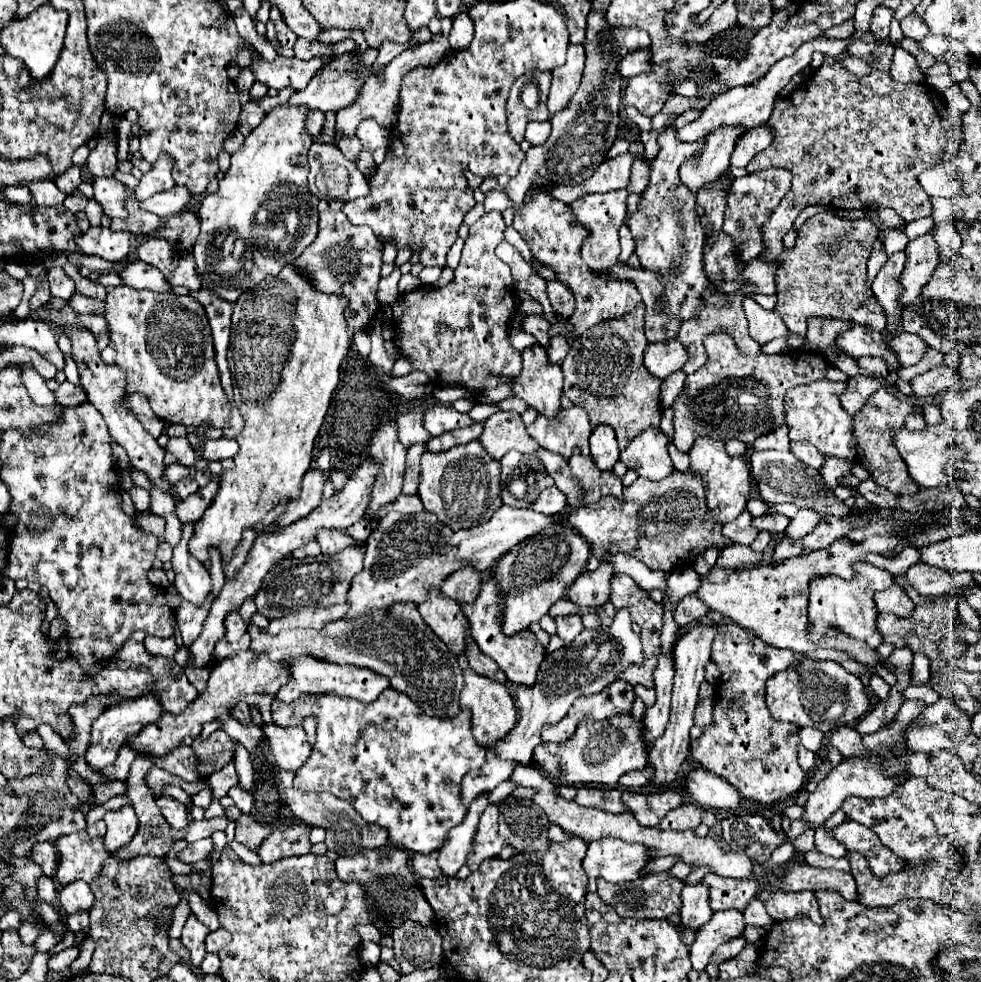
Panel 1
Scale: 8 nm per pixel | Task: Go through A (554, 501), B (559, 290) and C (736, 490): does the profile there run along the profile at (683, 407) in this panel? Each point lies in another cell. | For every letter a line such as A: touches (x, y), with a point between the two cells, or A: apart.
A: apart
B: apart
C: touches (705, 435)

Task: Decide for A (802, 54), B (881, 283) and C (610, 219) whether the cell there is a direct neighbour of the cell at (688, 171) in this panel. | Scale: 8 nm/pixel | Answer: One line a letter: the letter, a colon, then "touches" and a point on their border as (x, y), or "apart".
A: touches (725, 124)
B: apart
C: apart

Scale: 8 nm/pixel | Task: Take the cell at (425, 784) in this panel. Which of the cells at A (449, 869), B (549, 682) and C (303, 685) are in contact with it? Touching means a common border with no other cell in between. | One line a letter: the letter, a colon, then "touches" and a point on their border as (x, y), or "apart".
A: touches (451, 829)
B: touches (459, 790)
C: touches (335, 694)

